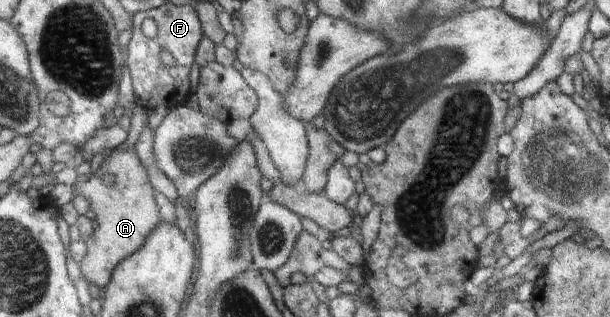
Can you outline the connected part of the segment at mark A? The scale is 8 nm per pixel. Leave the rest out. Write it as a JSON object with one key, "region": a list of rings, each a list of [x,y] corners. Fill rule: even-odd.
{"region":[[[132,149],[114,150],[94,174],[88,174],[86,182],[78,190],[88,200],[98,222],[92,235],[84,239],[88,251],[79,264],[84,278],[102,290],[112,281],[117,266],[136,254],[160,228],[158,204],[154,200],[151,183],[148,182],[146,168]]]}

